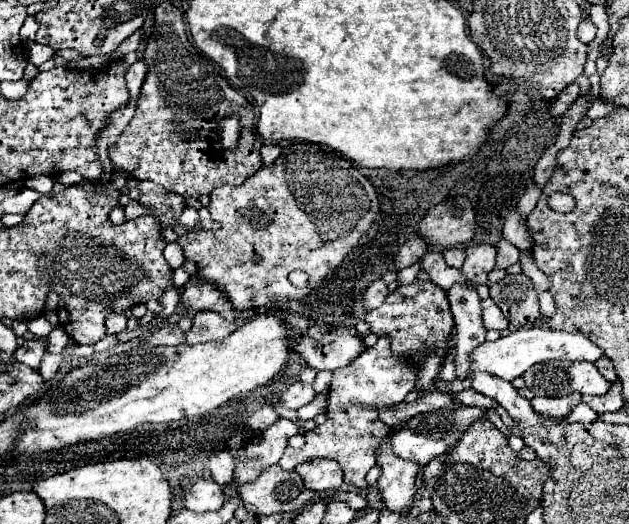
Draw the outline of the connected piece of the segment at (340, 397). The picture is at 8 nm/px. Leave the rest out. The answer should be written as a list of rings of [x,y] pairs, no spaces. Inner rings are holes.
[[[380,337],[374,347],[366,349],[350,365],[332,371],[332,381],[330,381],[330,389],[328,389],[330,397],[328,397],[328,407],[326,407],[328,421],[324,425],[318,425],[318,427],[314,427],[312,431],[306,433],[306,445],[300,451],[294,451],[292,447],[286,447],[284,457],[280,459],[278,465],[282,465],[282,469],[286,469],[286,471],[292,471],[296,465],[304,463],[306,459],[334,459],[342,467],[348,485],[354,485],[358,489],[368,487],[368,483],[366,483],[364,477],[366,477],[368,469],[376,465],[374,451],[380,447],[380,443],[386,439],[386,435],[389,432],[389,427],[378,421],[378,409],[394,407],[400,401],[404,401],[404,397],[414,389],[414,383],[416,383],[416,369],[412,365],[408,365],[404,359],[394,357],[390,353],[390,341],[384,339],[384,337]]]

